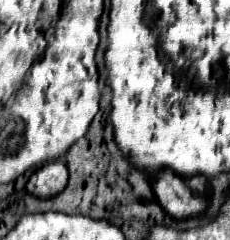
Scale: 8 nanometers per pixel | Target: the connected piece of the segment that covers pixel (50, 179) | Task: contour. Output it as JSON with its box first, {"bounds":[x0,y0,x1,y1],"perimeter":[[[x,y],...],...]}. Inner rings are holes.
{"bounds":[27,161,67,197],"perimeter":[[[51,161],[39,167],[27,181],[27,191],[37,197],[55,197],[67,185],[67,165]]]}

